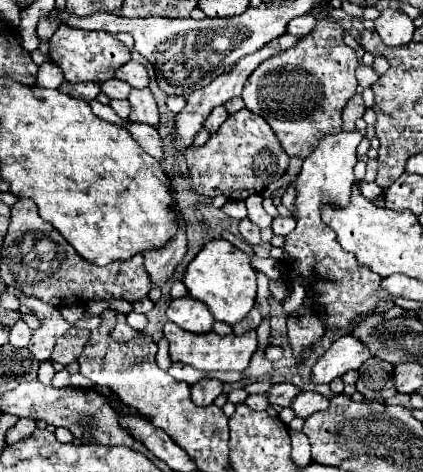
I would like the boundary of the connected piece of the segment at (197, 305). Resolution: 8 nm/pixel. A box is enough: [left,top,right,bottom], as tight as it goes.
[167,297,215,335]

